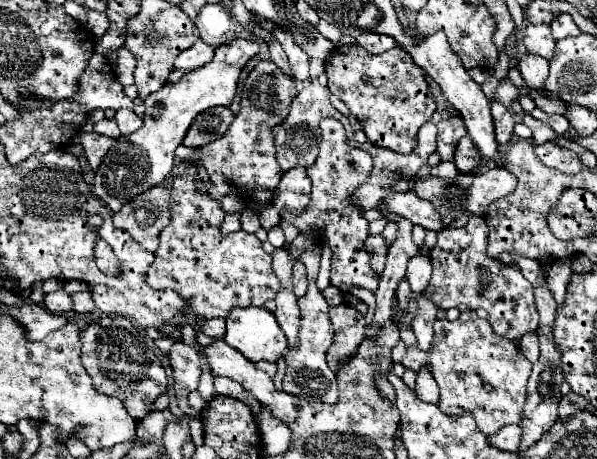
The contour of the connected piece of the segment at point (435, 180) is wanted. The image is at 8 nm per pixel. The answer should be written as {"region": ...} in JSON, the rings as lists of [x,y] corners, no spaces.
{"region":[[[492,168],[484,174],[458,174],[454,180],[448,178],[438,178],[438,176],[426,176],[420,178],[416,182],[414,192],[418,194],[418,198],[432,202],[432,206],[440,212],[440,220],[442,220],[442,228],[450,226],[456,218],[460,218],[464,212],[474,214],[474,216],[484,216],[488,206],[498,200],[508,196],[512,190],[516,188],[516,178],[514,174],[510,174],[504,168]]]}

